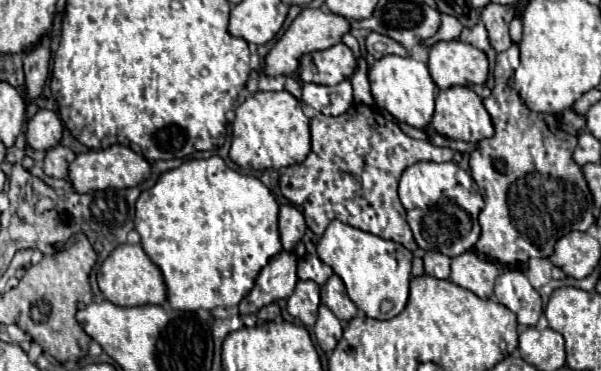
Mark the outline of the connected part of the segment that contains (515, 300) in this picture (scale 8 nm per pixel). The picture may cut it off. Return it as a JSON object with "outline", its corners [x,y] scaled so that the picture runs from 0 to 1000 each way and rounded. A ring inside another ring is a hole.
{"outline":[[[847,725],[827,747],[824,801],[834,822],[847,827],[860,849],[860,865],[870,876],[887,881],[903,844],[897,790],[884,774],[880,752],[860,725]]]}

